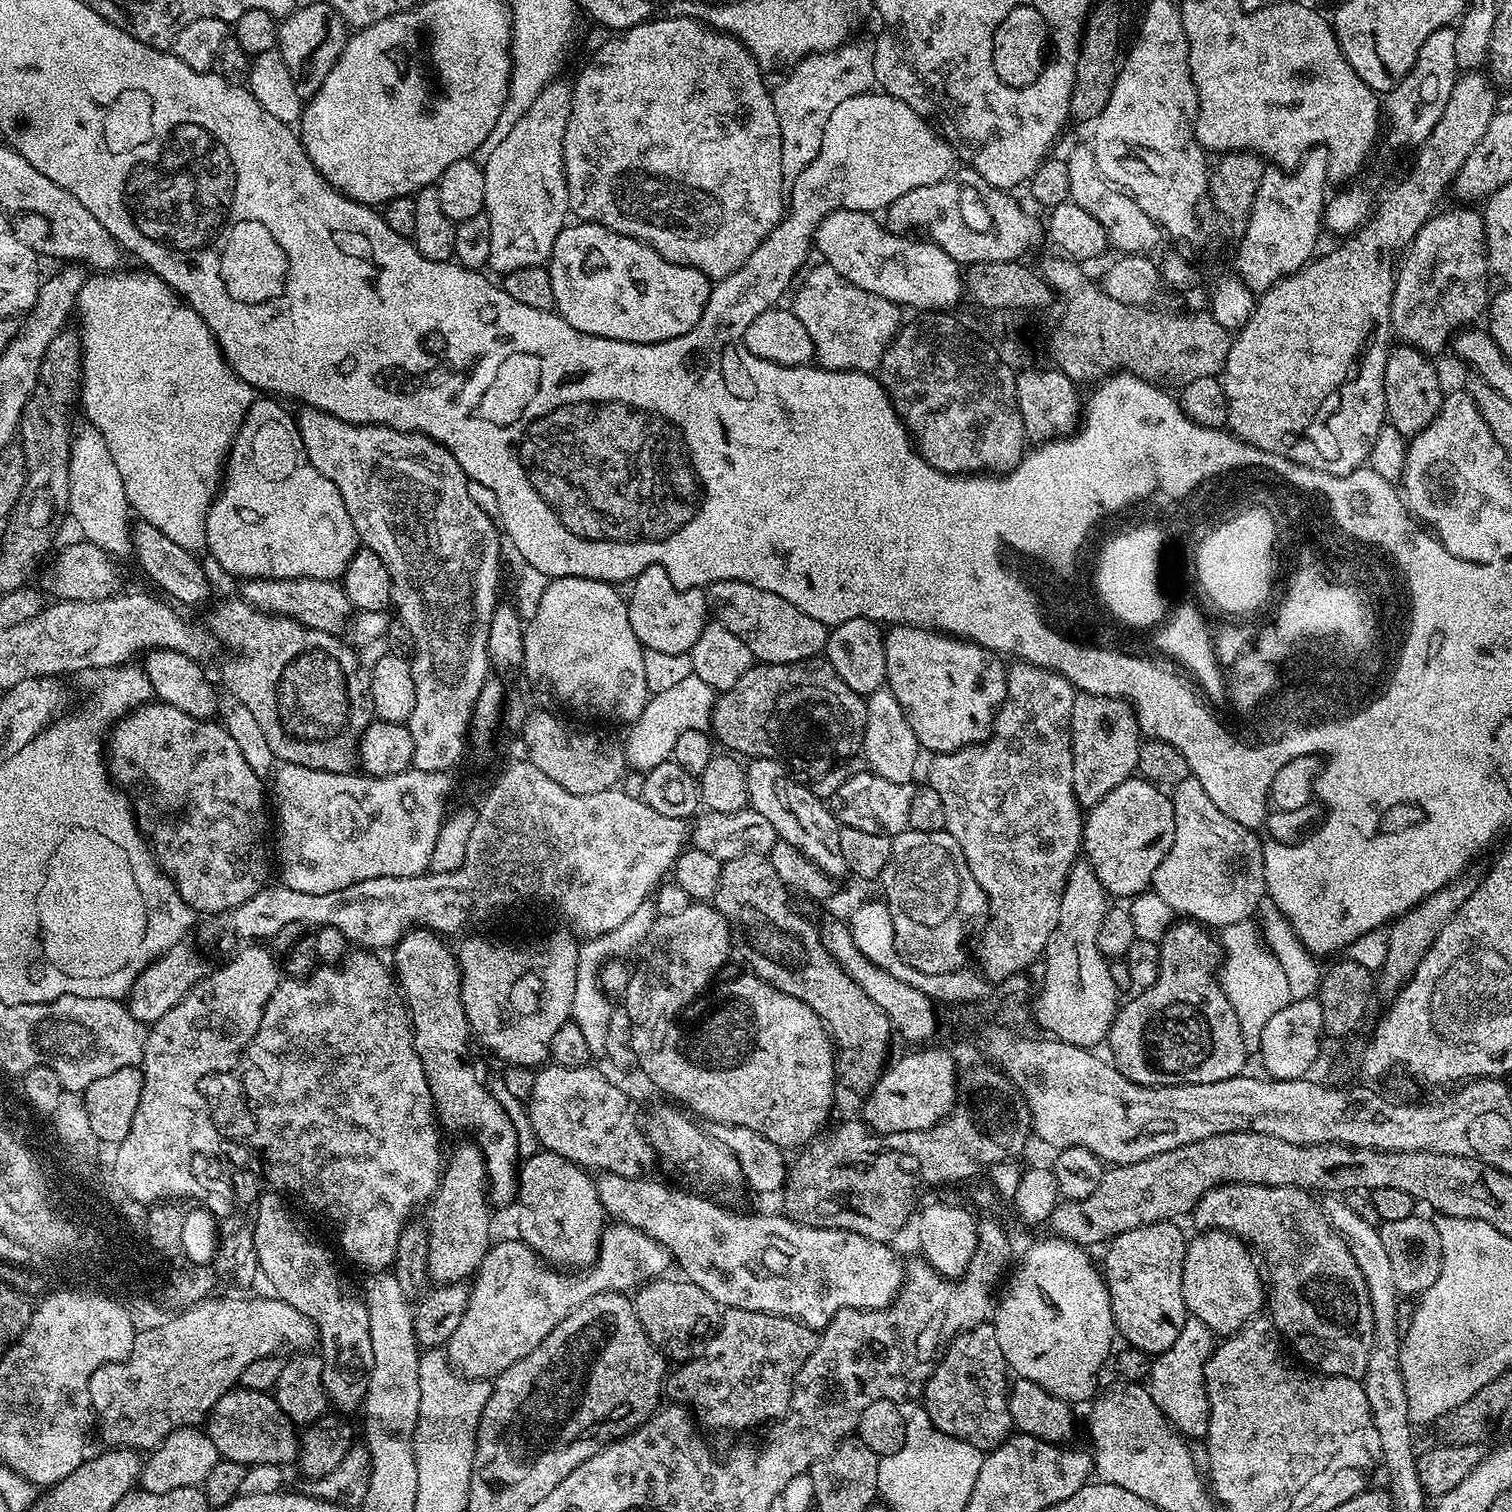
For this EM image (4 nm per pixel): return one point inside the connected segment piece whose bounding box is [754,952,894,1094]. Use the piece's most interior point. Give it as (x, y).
(861, 1031)

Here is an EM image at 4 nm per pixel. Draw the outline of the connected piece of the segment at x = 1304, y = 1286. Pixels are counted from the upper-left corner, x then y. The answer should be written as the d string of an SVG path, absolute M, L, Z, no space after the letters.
M1220 1184L1211 1188L1191 1209L1197 1229L1227 1230L1254 1249L1266 1277L1266 1312L1279 1335L1296 1350L1295 1355L1316 1365L1325 1375L1361 1379L1373 1346L1374 1322L1370 1294L1362 1271L1352 1257L1348 1241L1333 1228L1311 1191L1265 1184Z

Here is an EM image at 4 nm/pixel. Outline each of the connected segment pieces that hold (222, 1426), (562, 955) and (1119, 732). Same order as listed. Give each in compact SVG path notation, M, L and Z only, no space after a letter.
M237 1387L222 1394L209 1412L206 1431L221 1457L245 1466L277 1464L288 1466L298 1456L298 1428L288 1419L275 1399L267 1392L252 1392L249 1388Z
M563 930L549 931L545 944L540 944L532 940L527 944L516 944L511 948L504 940L464 940L458 947L458 963L460 965L460 993L462 994L462 1006L466 1010L468 1027L476 1036L497 1056L500 1060L505 1060L505 1065L517 1064L523 1068L535 1069L543 1065L549 1059L548 1047L550 1038L558 1031L558 1026L565 1024L572 1015L572 1003L574 1002L575 979L578 978L579 952L578 940L571 931Z
M1077 691L1072 707L1072 781L1074 782L1074 794L1081 809L1093 808L1114 786L1120 784L1120 776L1127 776L1126 758L1128 748L1124 752L1124 728L1130 728L1130 710L1126 710L1127 701L1121 698L1093 696L1090 692Z

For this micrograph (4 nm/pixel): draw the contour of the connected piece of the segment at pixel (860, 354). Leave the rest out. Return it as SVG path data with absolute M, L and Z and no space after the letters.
M821 263L820 267L813 270L808 276L808 281L801 286L796 292L796 301L790 304L791 311L795 312L798 322L802 322L802 326L806 326L806 334L810 334L810 342L814 342L814 360L819 367L827 368L829 372L866 372L869 374L875 373L880 366L880 359L883 358L884 352L888 349L889 344L896 338L896 333L900 331L902 326L894 326L894 322L890 320L890 316L884 316L884 306L880 306L880 297L874 302L870 300L858 300L858 298L864 298L860 294L858 286L851 284L846 286L846 282L838 282L840 275L831 268L827 263Z

